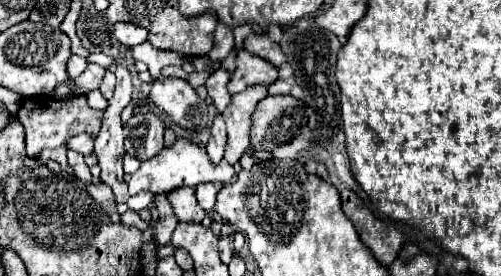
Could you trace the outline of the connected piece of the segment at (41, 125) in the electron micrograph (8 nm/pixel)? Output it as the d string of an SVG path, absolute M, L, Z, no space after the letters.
M47 95L27 97L21 101L21 107L17 111L17 121L25 127L25 151L29 157L35 157L45 147L55 149L65 145L77 133L97 135L101 127L101 117L103 111L91 109L87 105L87 99L81 97L77 97L75 101L53 101L53 97Z

